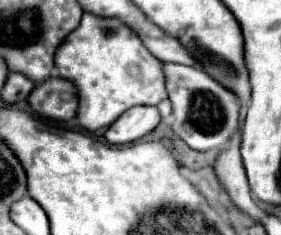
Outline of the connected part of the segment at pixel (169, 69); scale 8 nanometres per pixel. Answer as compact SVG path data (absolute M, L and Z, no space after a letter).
M164 63L162 71L166 77L168 99L172 101L174 133L196 151L210 151L210 149L224 147L230 141L230 137L238 125L236 97L200 69L190 69L188 65Z

